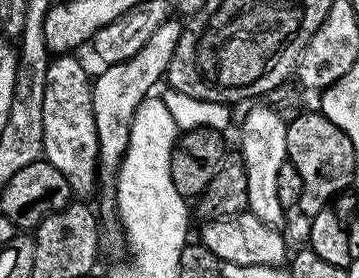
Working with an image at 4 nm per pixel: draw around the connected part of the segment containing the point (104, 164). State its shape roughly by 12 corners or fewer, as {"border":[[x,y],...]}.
{"border":[[167,18],[92,82],[97,213],[123,251],[116,179],[137,107],[161,81],[185,28]]}

